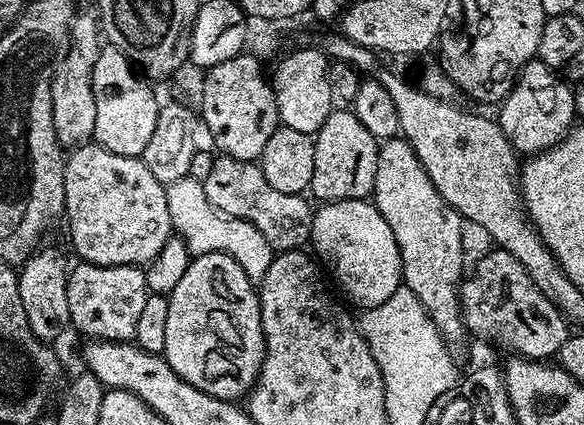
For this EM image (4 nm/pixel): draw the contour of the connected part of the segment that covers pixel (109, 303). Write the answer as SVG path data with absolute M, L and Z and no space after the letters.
M79 262L76 265L67 273L71 328L84 332L91 340L134 341L137 321L149 295L144 269L133 264L97 266Z

